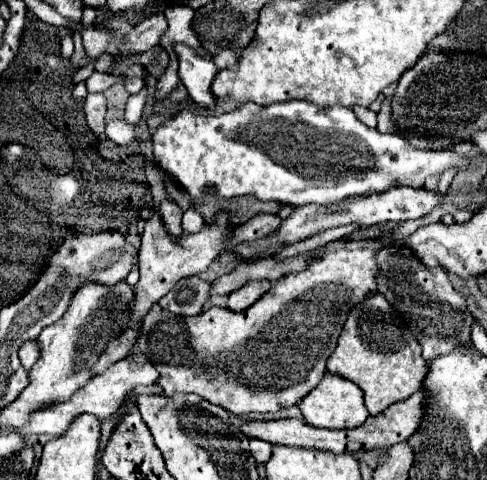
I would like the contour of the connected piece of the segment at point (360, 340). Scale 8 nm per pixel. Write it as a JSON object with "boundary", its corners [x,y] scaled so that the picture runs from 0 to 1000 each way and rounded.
{"boundary":[[[764,608],[764,617],[752,617],[731,642],[723,642],[706,671],[694,721],[669,763],[674,775],[715,788],[743,808],[760,863],[780,863],[801,842],[834,833],[858,817],[879,775],[862,717],[846,704],[830,667],[789,617],[780,617],[780,608]]]}

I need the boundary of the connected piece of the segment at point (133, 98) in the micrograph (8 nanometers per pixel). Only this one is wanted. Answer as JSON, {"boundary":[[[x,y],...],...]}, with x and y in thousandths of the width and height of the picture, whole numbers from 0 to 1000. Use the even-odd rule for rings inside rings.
{"boundary":[[[300,181],[277,196],[269,198],[257,223],[257,250],[277,263],[290,248],[304,190]]]}

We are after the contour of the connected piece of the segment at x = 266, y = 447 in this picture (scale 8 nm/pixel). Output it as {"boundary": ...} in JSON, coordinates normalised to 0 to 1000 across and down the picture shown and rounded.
{"boundary":[[[517,913],[517,917],[513,917],[513,942],[517,942],[517,950],[526,954],[526,963],[542,967],[542,963],[554,954],[554,946],[559,946],[559,925],[554,925],[554,921],[542,921],[542,917]]]}

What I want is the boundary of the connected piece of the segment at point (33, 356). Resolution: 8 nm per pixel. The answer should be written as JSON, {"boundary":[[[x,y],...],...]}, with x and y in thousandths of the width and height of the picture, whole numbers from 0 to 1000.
{"boundary":[[[66,708],[66,713],[53,713],[53,717],[37,729],[37,742],[41,742],[45,763],[49,763],[53,771],[62,771],[62,767],[70,763],[70,754],[78,750],[78,721],[74,721],[74,713],[70,713],[70,708]]]}

